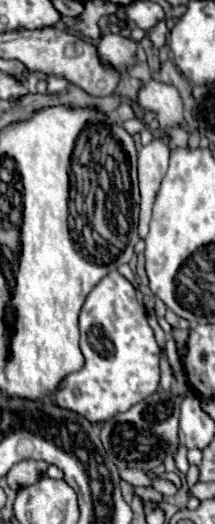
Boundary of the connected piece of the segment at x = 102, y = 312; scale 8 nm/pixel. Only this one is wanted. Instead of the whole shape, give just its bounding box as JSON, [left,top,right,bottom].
[55,272,159,422]

